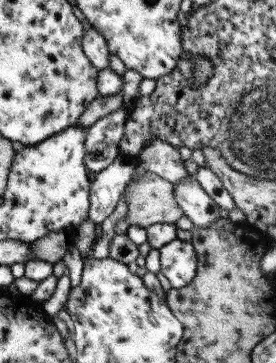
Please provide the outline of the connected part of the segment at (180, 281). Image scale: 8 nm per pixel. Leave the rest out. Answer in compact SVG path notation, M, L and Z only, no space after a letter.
M172 240L160 249L160 271L173 288L184 288L197 272L197 253L191 241Z

